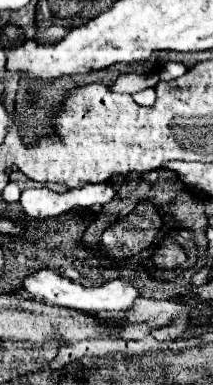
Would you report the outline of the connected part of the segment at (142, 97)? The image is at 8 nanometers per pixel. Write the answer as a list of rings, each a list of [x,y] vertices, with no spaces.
[[[148,88],[132,94],[134,101],[141,106],[152,106],[156,101],[156,93],[154,88]]]

